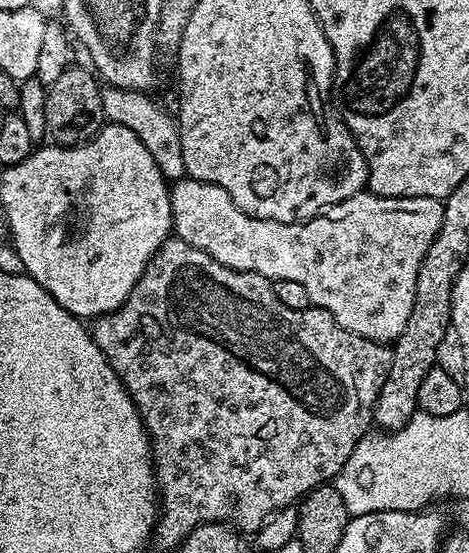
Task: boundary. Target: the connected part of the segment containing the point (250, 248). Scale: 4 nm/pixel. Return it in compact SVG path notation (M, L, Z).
M184 178L174 181L170 185L170 190L171 227L178 239L184 240L189 246L197 246L197 250L205 250L205 254L209 254L209 258L221 262L221 266L229 266L238 272L256 272L266 276L272 282L276 280L298 282L299 285L305 286L312 305L316 308L324 308L345 330L349 330L353 334L361 334L361 338L369 338L370 340L380 342L394 342L405 330L405 322L409 322L409 314L413 314L413 298L415 297L415 287L417 286L417 270L421 270L421 258L425 258L425 250L429 250L429 246L433 246L433 238L437 238L437 234L441 230L441 222L443 221L442 200L437 198L377 196L370 190L353 194L349 198L329 206L324 212L320 212L319 215L311 220L305 220L298 224L262 220L256 216L245 214L239 209L237 202L233 202L233 198L229 198L229 194L225 194L225 190L221 190L221 186L213 186L209 182Z

